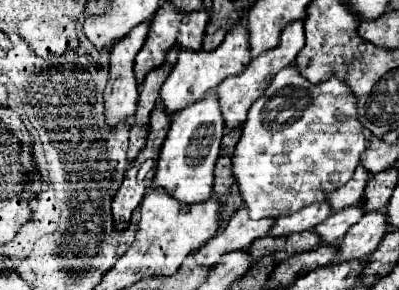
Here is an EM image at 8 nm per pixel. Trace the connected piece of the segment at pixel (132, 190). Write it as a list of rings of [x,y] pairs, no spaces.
[[[145,154],[137,156],[133,168],[125,174],[125,180],[123,180],[121,188],[117,190],[115,198],[111,200],[115,230],[125,230],[125,228],[129,226],[129,220],[131,220],[133,210],[141,204],[141,200],[143,200],[143,196],[145,196],[145,190],[147,190],[149,184],[151,184],[149,178],[145,178],[143,182],[137,180],[137,172],[139,172],[139,168],[143,166],[145,160],[149,160],[149,156],[145,156]]]

